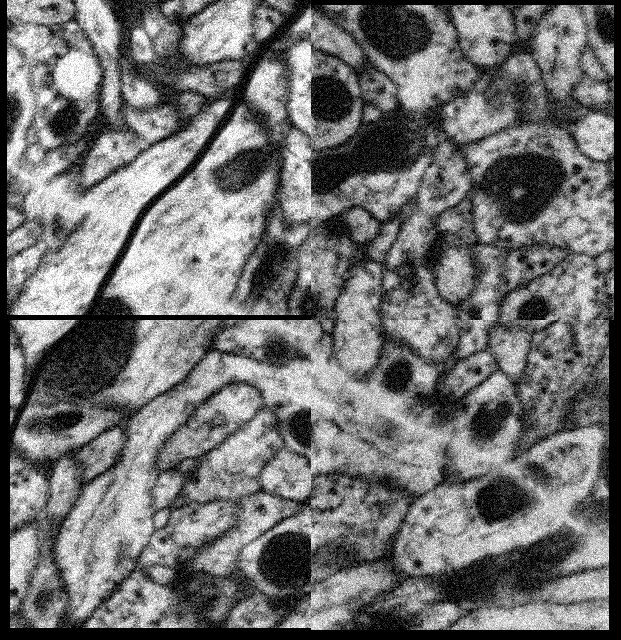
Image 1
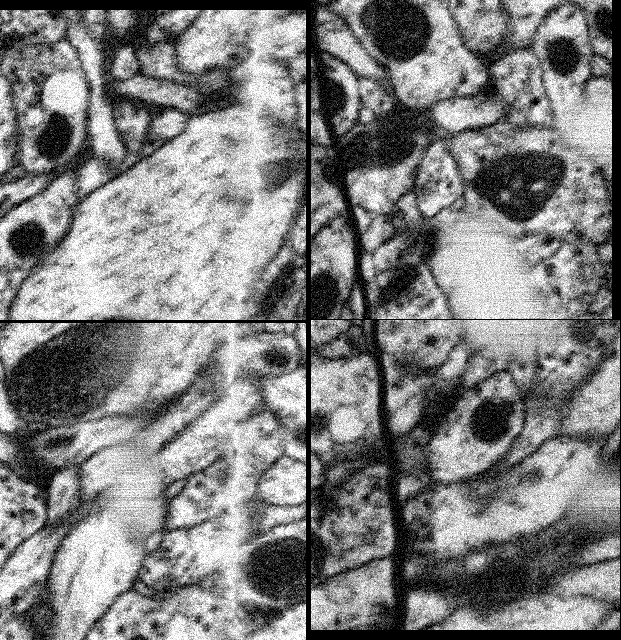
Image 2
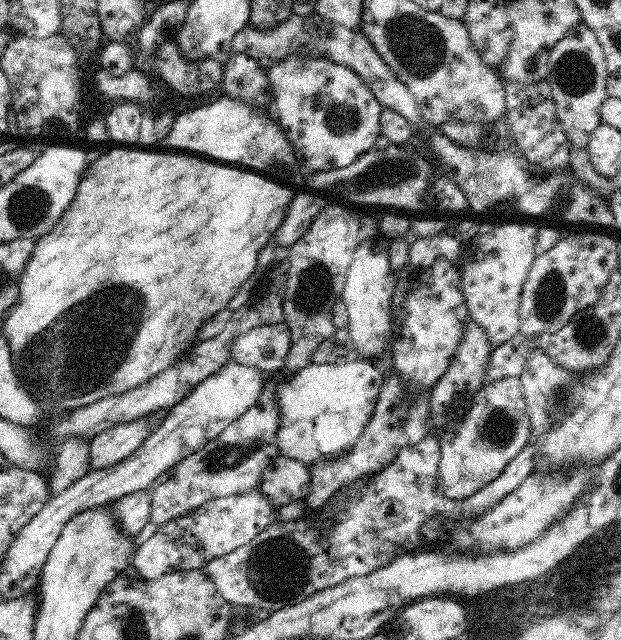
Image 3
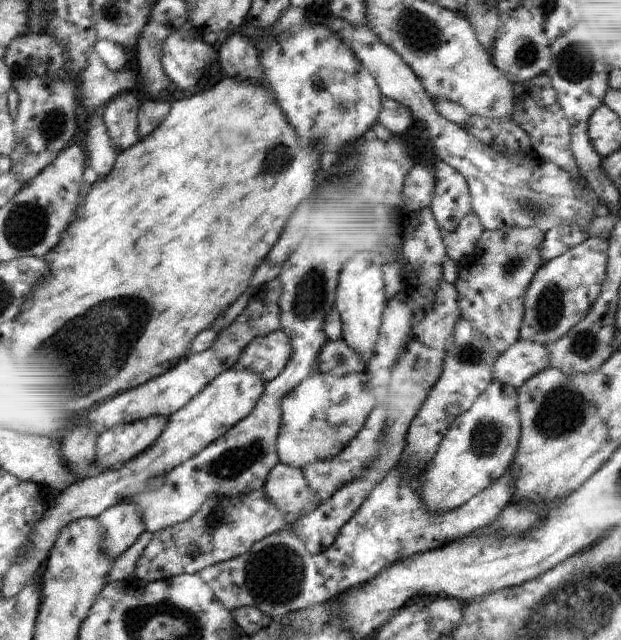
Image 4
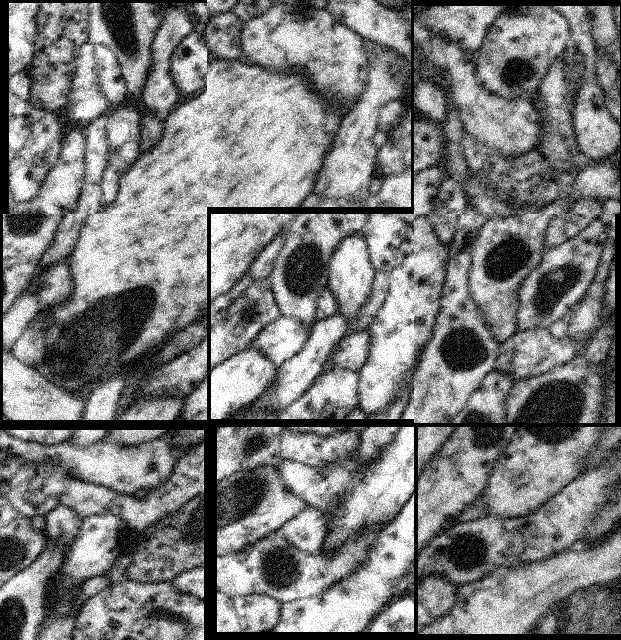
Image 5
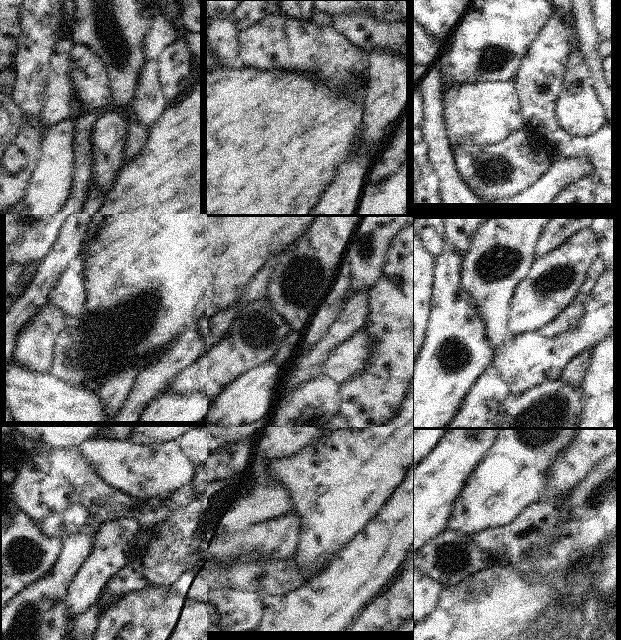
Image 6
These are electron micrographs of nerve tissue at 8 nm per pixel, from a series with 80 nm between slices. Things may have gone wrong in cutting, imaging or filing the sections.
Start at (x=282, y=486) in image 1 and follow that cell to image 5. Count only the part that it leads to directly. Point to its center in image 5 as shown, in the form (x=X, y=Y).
(x=359, y=496)

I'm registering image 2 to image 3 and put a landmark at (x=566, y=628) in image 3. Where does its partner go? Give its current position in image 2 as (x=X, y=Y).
(x=556, y=614)

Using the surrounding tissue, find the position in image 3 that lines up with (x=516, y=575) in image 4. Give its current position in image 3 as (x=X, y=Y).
(x=516, y=572)

